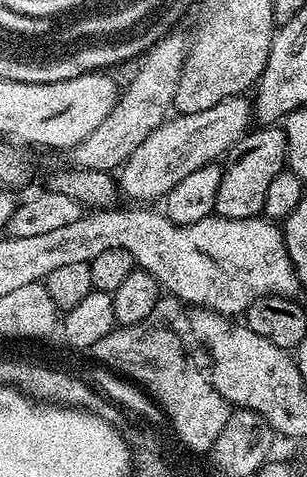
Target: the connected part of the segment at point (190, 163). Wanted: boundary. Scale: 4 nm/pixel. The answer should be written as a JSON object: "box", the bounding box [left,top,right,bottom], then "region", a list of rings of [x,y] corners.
{"box":[119,96,253,204],"region":[[[245,96],[223,100],[215,104],[215,108],[207,108],[207,112],[170,117],[156,126],[151,136],[147,136],[147,140],[143,140],[143,144],[139,144],[139,148],[135,148],[135,152],[131,152],[128,160],[119,167],[120,193],[134,198],[137,204],[152,203],[149,202],[152,198],[164,199],[165,194],[183,180],[183,176],[228,155],[234,144],[245,137],[251,126],[249,118],[251,122],[253,117],[250,99]]]}

